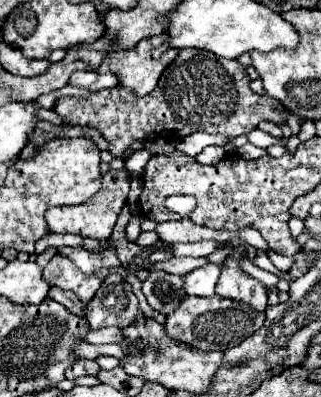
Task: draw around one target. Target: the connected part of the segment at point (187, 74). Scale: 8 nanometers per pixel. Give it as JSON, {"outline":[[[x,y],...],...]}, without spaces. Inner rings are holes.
{"outline":[[[185,48],[163,70],[157,88],[137,98],[127,88],[115,86],[109,90],[93,92],[89,98],[65,96],[53,104],[53,110],[67,122],[99,130],[109,142],[111,156],[123,152],[135,142],[153,142],[157,138],[181,140],[197,130],[223,136],[249,134],[259,122],[267,120],[285,126],[287,118],[281,114],[283,106],[271,96],[259,96],[249,88],[249,76],[237,60],[219,58],[207,50]]]}

